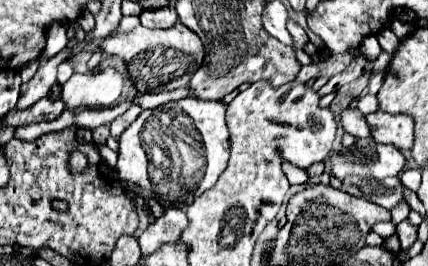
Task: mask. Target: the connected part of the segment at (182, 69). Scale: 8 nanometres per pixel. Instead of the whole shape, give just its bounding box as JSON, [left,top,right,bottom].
[100,24,202,92]

